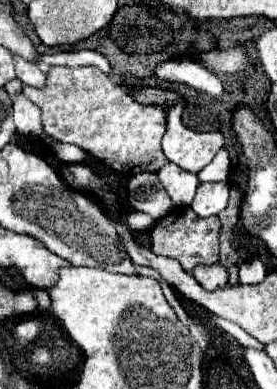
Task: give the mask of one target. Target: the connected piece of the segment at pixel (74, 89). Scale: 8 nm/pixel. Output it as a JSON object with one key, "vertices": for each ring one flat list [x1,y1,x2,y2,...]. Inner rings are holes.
{"vertices":[[54,66,48,72,44,88,24,86,24,94,42,110,42,126,48,136,80,146,118,174,156,172,168,164,160,148,160,140,166,132,164,110,160,106,138,104,120,84,114,84,110,76,94,66]]}

